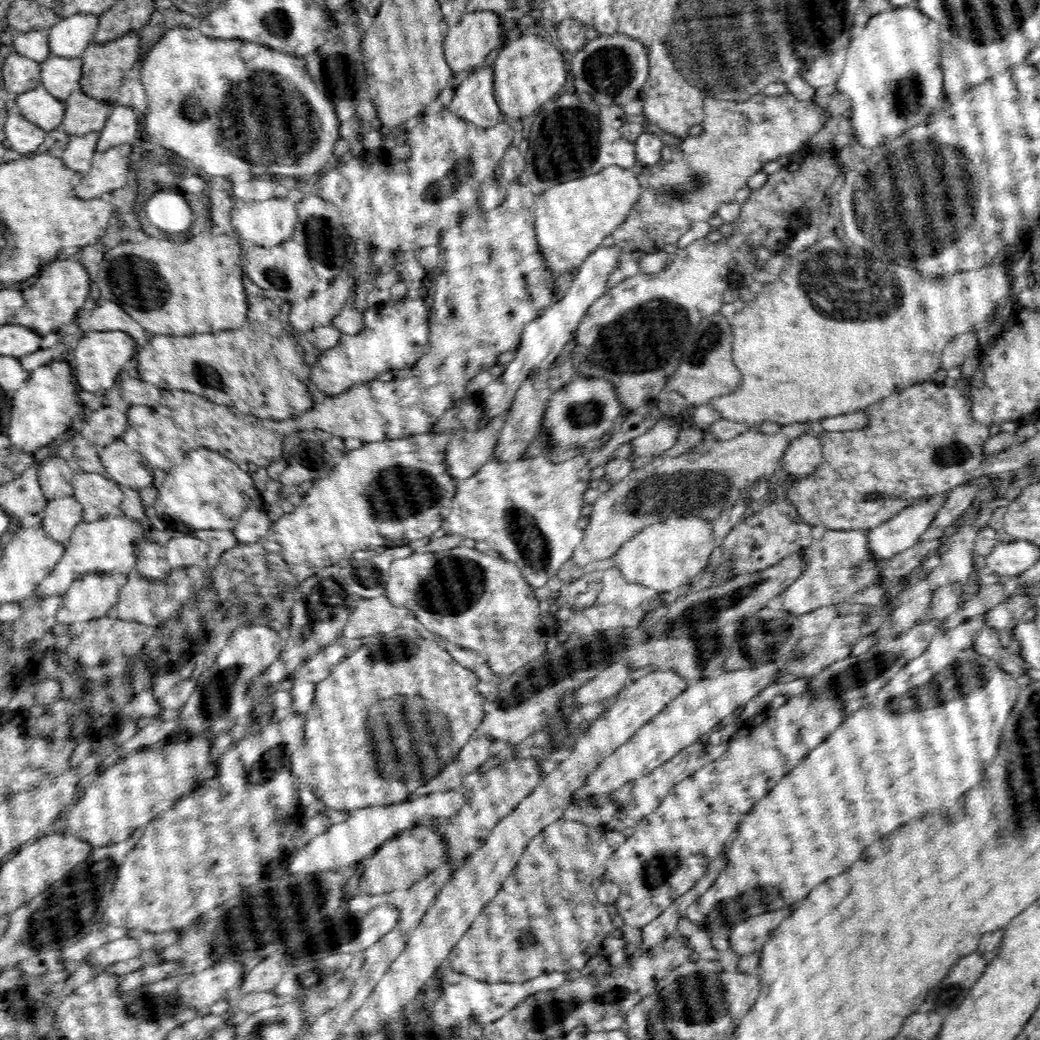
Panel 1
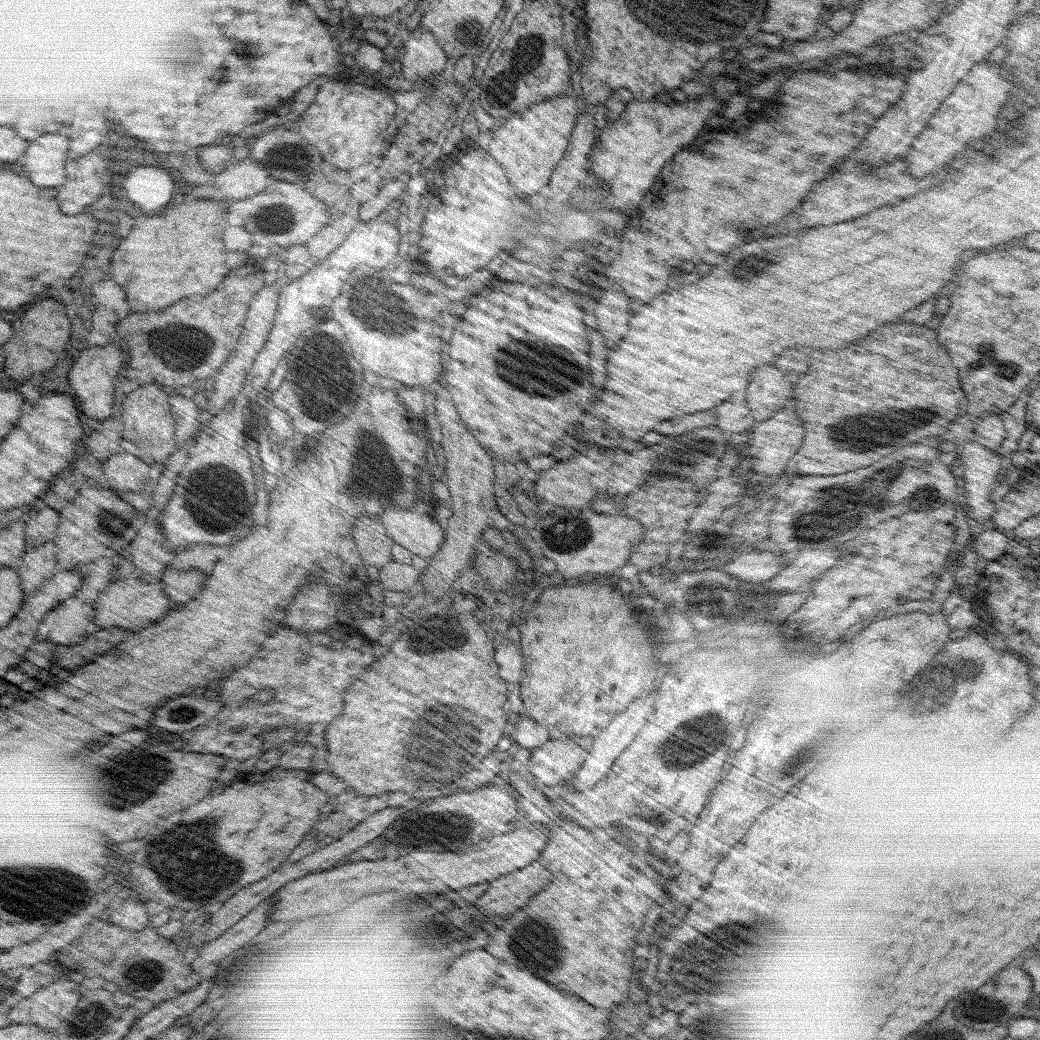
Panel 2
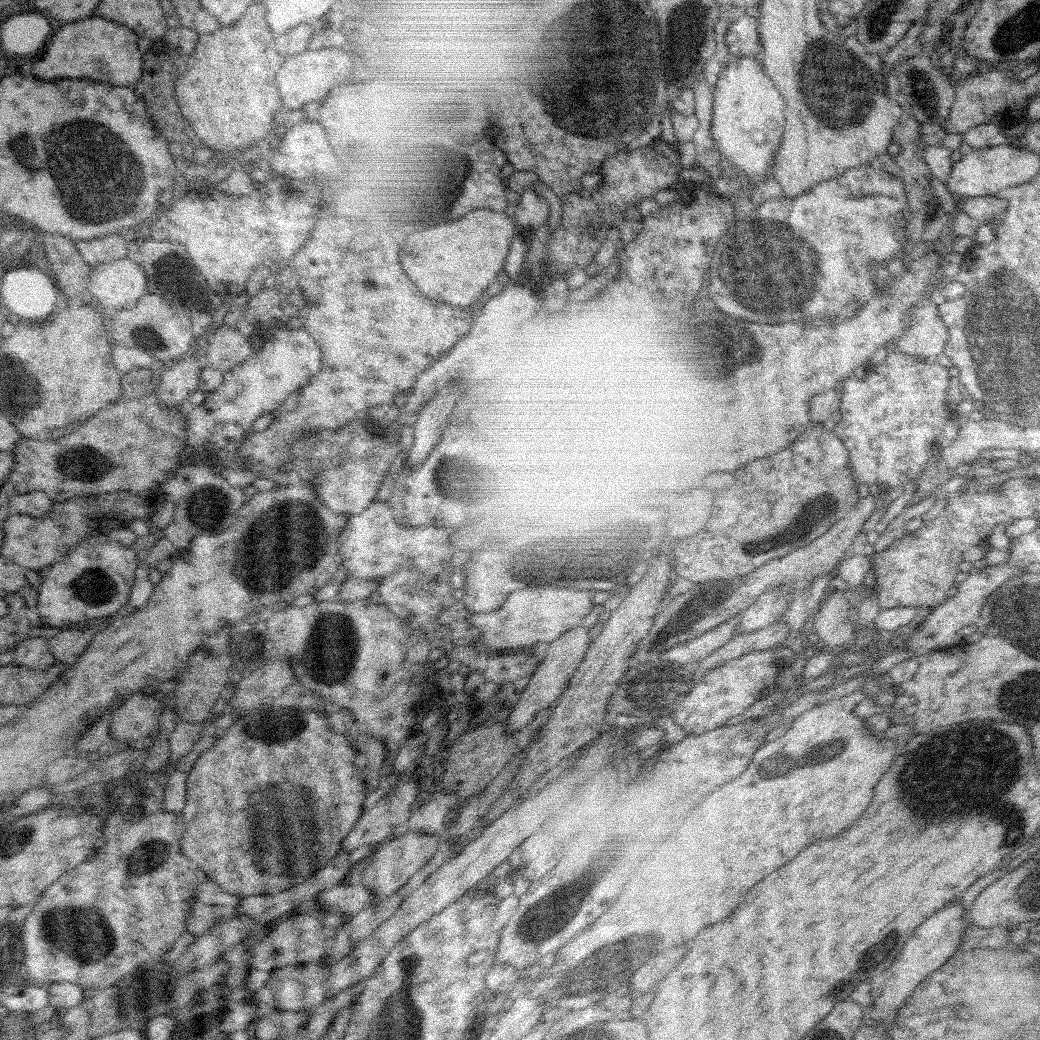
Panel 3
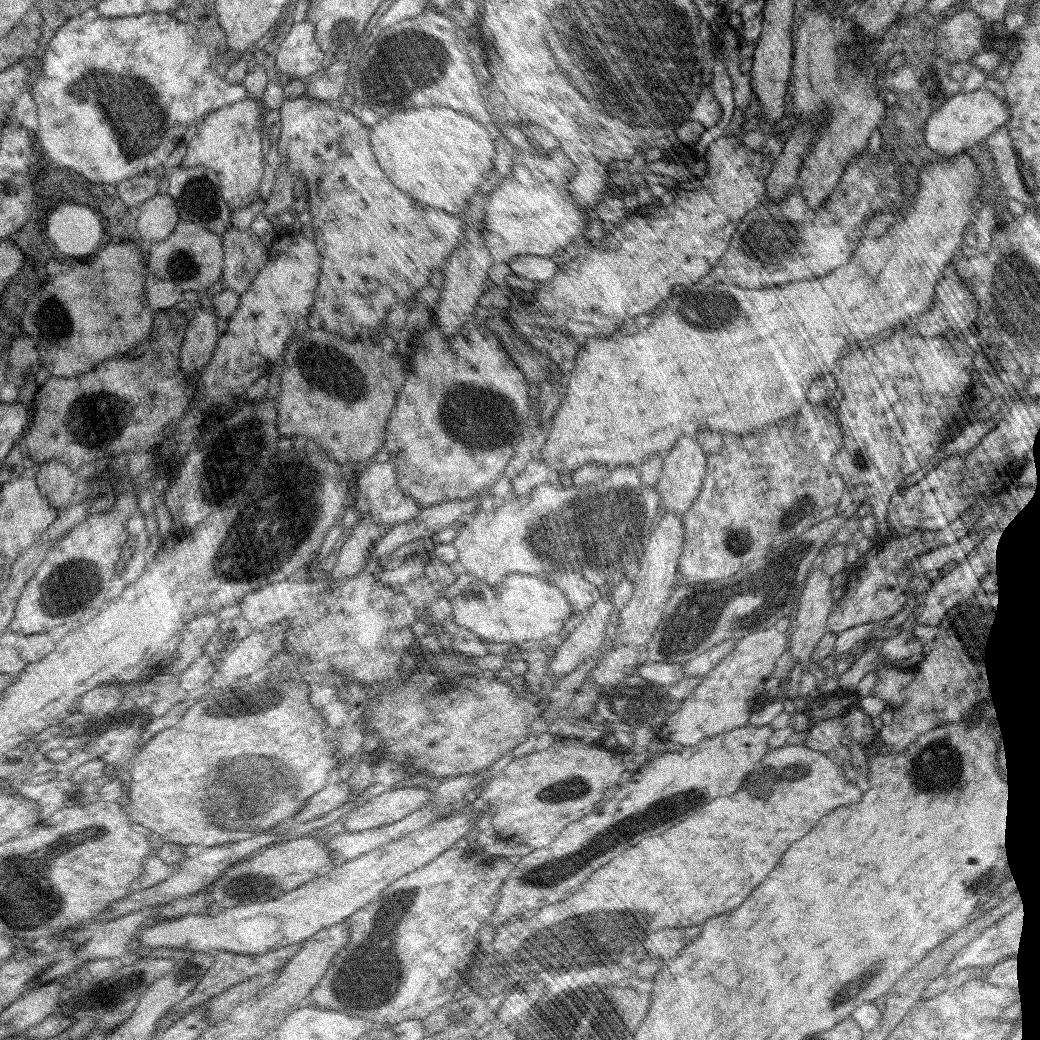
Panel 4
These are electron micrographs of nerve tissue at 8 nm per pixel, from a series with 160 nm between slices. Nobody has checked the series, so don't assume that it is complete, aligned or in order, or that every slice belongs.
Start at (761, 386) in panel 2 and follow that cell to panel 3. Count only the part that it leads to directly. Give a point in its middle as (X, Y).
(688, 513)

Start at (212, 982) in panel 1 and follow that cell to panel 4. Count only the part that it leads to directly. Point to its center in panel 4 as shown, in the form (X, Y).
(32, 1009)

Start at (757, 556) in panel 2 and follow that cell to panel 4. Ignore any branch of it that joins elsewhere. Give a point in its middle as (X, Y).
(668, 674)

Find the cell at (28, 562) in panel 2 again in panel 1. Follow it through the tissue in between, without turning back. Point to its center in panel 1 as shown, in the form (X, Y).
(60, 515)

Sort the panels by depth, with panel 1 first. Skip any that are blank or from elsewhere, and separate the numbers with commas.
1, 3, 4, 2

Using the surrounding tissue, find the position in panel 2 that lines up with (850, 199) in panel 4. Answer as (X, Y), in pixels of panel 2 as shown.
(979, 141)

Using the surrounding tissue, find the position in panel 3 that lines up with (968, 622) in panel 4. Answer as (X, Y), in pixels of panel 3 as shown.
(1014, 609)

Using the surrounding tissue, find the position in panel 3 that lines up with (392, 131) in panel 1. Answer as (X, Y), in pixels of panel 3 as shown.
(225, 178)

